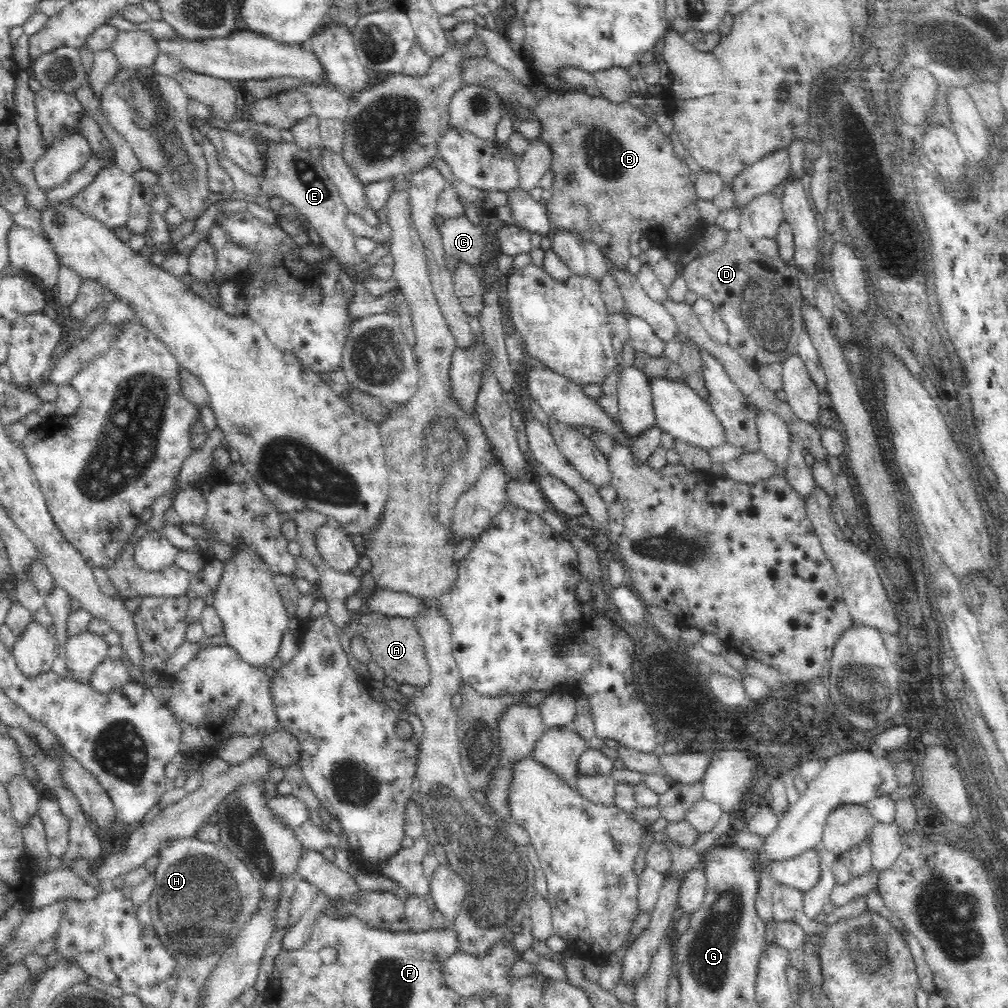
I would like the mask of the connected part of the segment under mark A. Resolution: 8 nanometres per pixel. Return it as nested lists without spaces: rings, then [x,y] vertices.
[[[362,607],[359,612],[349,612],[348,624],[338,629],[338,635],[346,650],[350,650],[355,637],[362,637],[370,651],[372,663],[383,668],[385,674],[400,685],[410,684],[420,689],[429,681],[429,664],[423,638],[413,618],[393,617]]]

